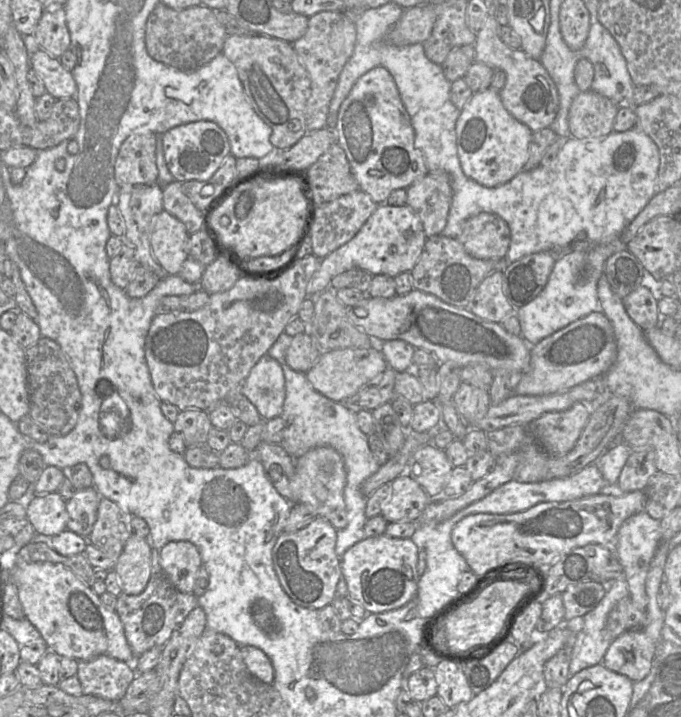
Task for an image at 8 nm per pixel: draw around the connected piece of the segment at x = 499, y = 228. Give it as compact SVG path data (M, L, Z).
M481 212L464 222L457 239L475 258L501 260L509 249L511 233L499 215Z

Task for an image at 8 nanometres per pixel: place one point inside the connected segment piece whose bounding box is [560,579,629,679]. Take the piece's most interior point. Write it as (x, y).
(592, 640)

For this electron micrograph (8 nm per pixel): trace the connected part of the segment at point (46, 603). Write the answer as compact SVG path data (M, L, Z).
M50 562L14 565L11 578L18 589L25 619L40 632L49 651L77 661L107 655L131 668L136 655L126 640L118 614L107 608L70 569Z

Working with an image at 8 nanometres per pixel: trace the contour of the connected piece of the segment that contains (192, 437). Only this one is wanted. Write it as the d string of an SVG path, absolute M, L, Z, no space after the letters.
M198 409L180 411L173 424L174 433L182 435L187 448L206 443L212 428L209 411Z

